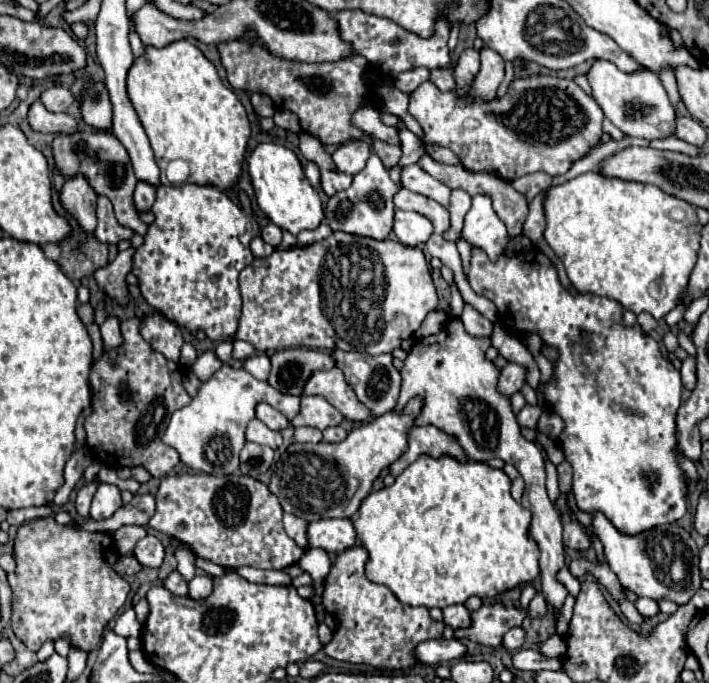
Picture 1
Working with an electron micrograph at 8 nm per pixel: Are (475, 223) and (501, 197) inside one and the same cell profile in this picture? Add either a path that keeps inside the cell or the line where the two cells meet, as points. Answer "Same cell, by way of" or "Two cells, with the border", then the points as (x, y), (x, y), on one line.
Two cells, with the border (472, 197), (481, 194), (491, 198), (494, 212), (506, 225), (509, 235)

